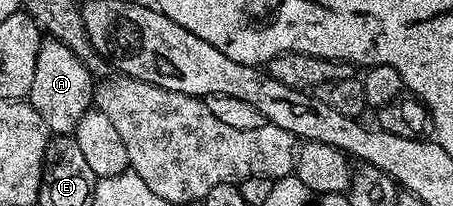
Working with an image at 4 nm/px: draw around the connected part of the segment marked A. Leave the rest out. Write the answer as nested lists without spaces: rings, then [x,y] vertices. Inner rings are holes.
[[[51,39],[41,40],[28,102],[42,116],[49,132],[56,135],[71,134],[93,106],[94,74],[84,66],[82,59],[78,59],[78,55],[74,55],[74,51],[70,51],[70,47],[66,47],[66,43]]]

